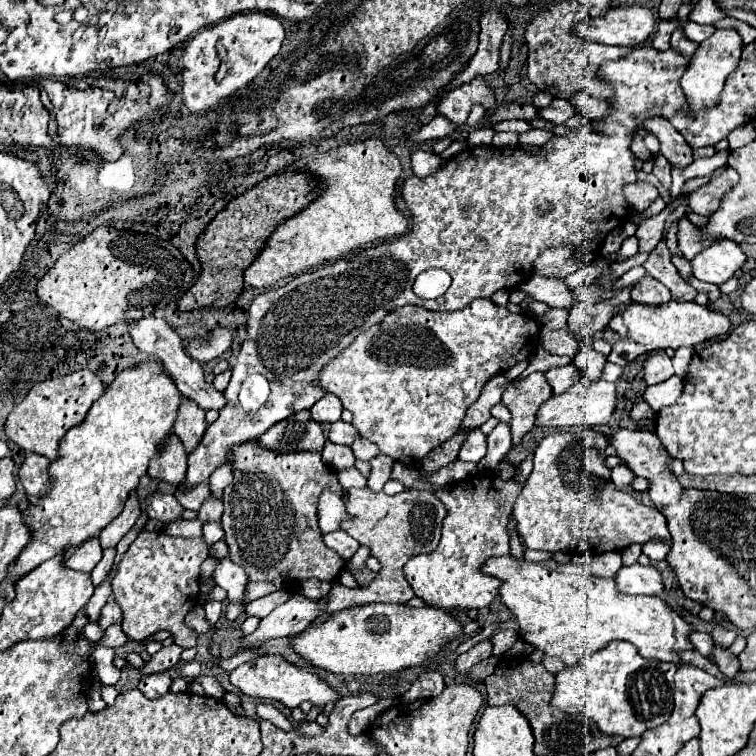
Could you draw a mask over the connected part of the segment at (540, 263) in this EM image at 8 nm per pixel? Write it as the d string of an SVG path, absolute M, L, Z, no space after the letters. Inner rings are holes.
M561 245L561 247L551 247L545 249L533 263L533 271L537 275L545 277L558 277L564 280L569 275L569 270L577 270L577 261L571 257L573 255L573 245Z

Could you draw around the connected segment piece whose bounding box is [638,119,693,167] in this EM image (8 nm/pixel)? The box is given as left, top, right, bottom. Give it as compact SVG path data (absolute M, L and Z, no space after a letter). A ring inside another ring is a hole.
M649 119L647 125L641 127L638 132L642 136L653 133L659 139L661 153L671 163L671 167L687 167L693 163L693 151L689 143L677 133L677 129L673 129L673 125L669 125L669 121Z

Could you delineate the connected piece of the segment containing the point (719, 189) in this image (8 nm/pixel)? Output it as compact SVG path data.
M727 167L721 175L715 175L707 185L689 193L689 209L705 217L709 213L715 213L721 205L721 197L737 183L737 177L739 175L731 167Z

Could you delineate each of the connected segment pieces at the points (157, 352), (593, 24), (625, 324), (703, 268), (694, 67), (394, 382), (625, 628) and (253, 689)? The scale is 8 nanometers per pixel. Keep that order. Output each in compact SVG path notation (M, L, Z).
M143 317L139 321L133 321L129 325L129 335L135 343L135 347L143 353L147 353L147 357L151 361L157 361L161 363L163 371L173 379L173 383L177 385L177 389L181 391L181 395L193 399L201 409L221 409L221 405L225 405L225 399L223 399L223 393L217 391L213 385L205 383L205 377L203 377L203 369L201 365L197 365L197 361L189 361L189 357L185 355L183 351L183 345L181 345L181 337L163 321L163 319L155 319L155 317Z
M619 5L609 9L605 15L601 17L593 17L587 15L581 23L573 25L573 33L579 35L585 41L591 43L601 43L601 45L617 45L617 47L635 47L635 45L643 45L647 39L653 37L655 33L655 17L649 9L639 7L639 5Z
M631 301L625 311L619 311L611 317L609 325L611 331L621 336L619 343L613 343L611 353L607 355L607 361L625 367L627 363L635 361L635 357L643 353L663 351L663 349L679 349L679 347L693 347L707 339L713 339L717 335L723 335L729 331L729 319L721 313L711 311L709 307L697 305L697 303L679 303L669 301L663 305L647 305L647 303L635 303Z
M719 239L691 259L691 269L693 277L699 281L721 285L733 277L743 263L745 253L739 249L739 245L729 239Z
M717 29L709 39L705 39L699 45L695 55L691 57L689 69L681 77L681 87L691 109L709 109L711 105L717 103L717 97L721 95L727 75L733 73L739 63L741 49L743 49L743 41L735 29Z
M489 299L471 301L457 311L427 311L423 307L405 305L365 329L353 345L343 349L321 369L317 381L321 389L341 399L343 409L353 413L353 427L361 437L373 441L381 453L389 455L393 461L417 465L431 449L459 431L465 409L477 401L491 375L503 373L531 355L531 339L539 339L539 323L533 317L511 313L505 307L493 305Z
M503 555L503 557L489 557L481 565L481 571L501 581L499 599L519 619L519 625L521 625L519 637L535 645L537 649L541 649L545 655L561 657L565 665L577 665L577 661L583 655L595 653L597 649L605 647L609 641L617 641L617 639L633 643L639 655L645 659L673 661L677 665L681 665L677 651L693 649L693 645L687 639L687 635L691 633L691 627L671 607L667 607L663 599L649 597L649 595L623 595L615 589L613 579L595 577L587 565L573 565L573 563L561 565L551 559L529 563L525 559L515 559L513 555Z
M263 655L263 657L251 659L239 665L237 669L233 669L229 679L231 679L231 685L235 685L243 695L259 697L259 699L275 699L275 701L281 701L289 709L299 707L303 701L311 701L313 705L319 705L319 707L325 707L329 701L331 703L339 701L339 695L331 687L327 687L323 679L309 673L307 669L287 663L279 655Z

